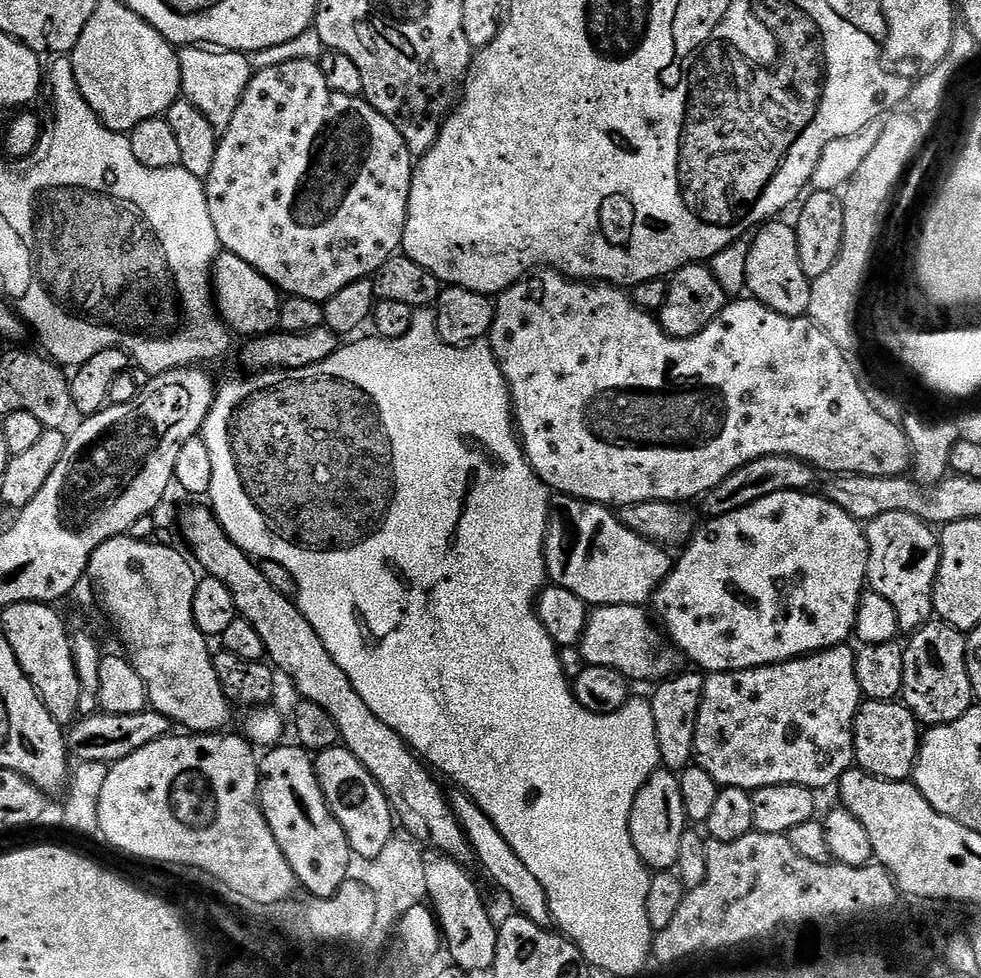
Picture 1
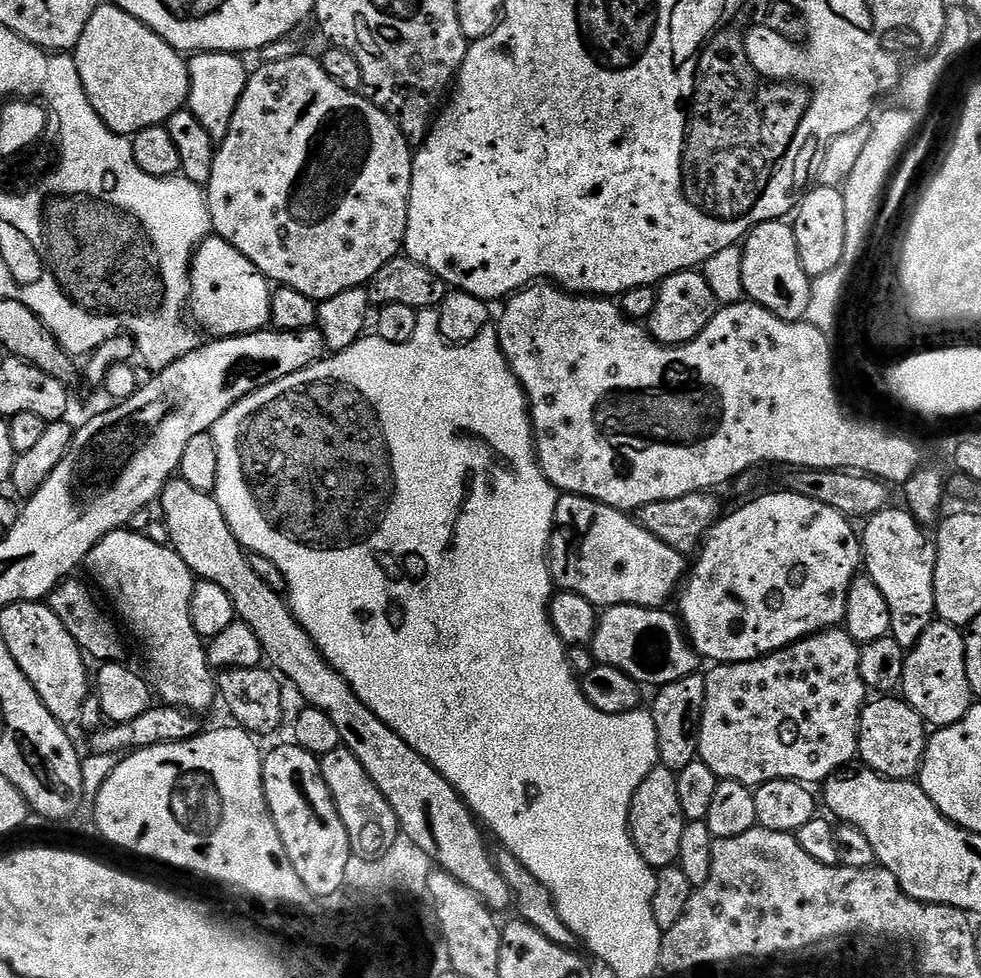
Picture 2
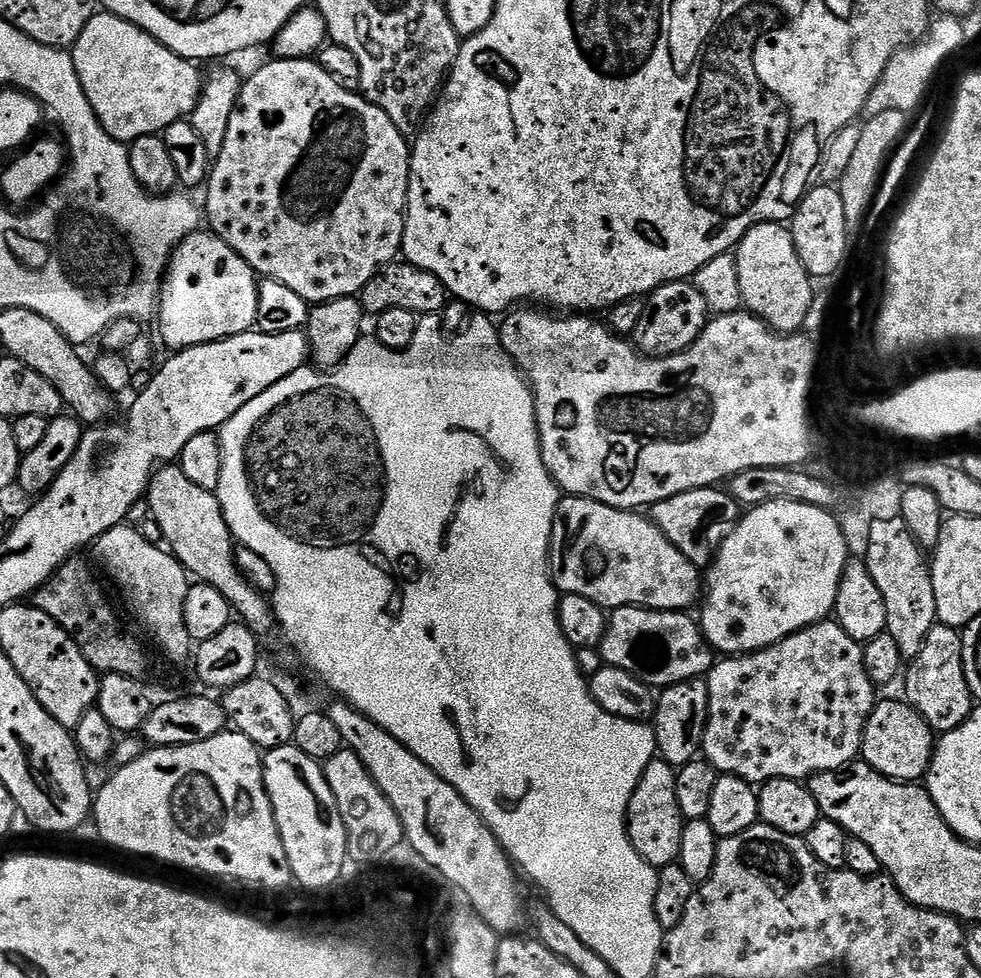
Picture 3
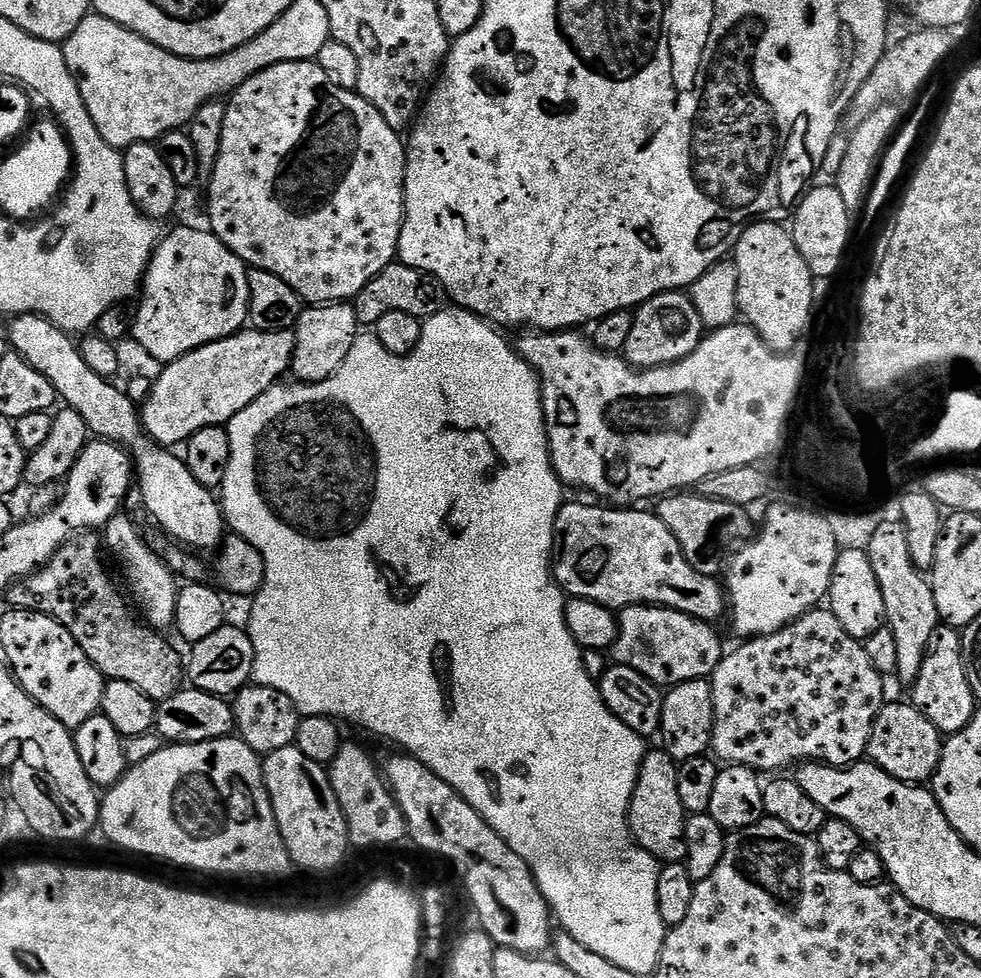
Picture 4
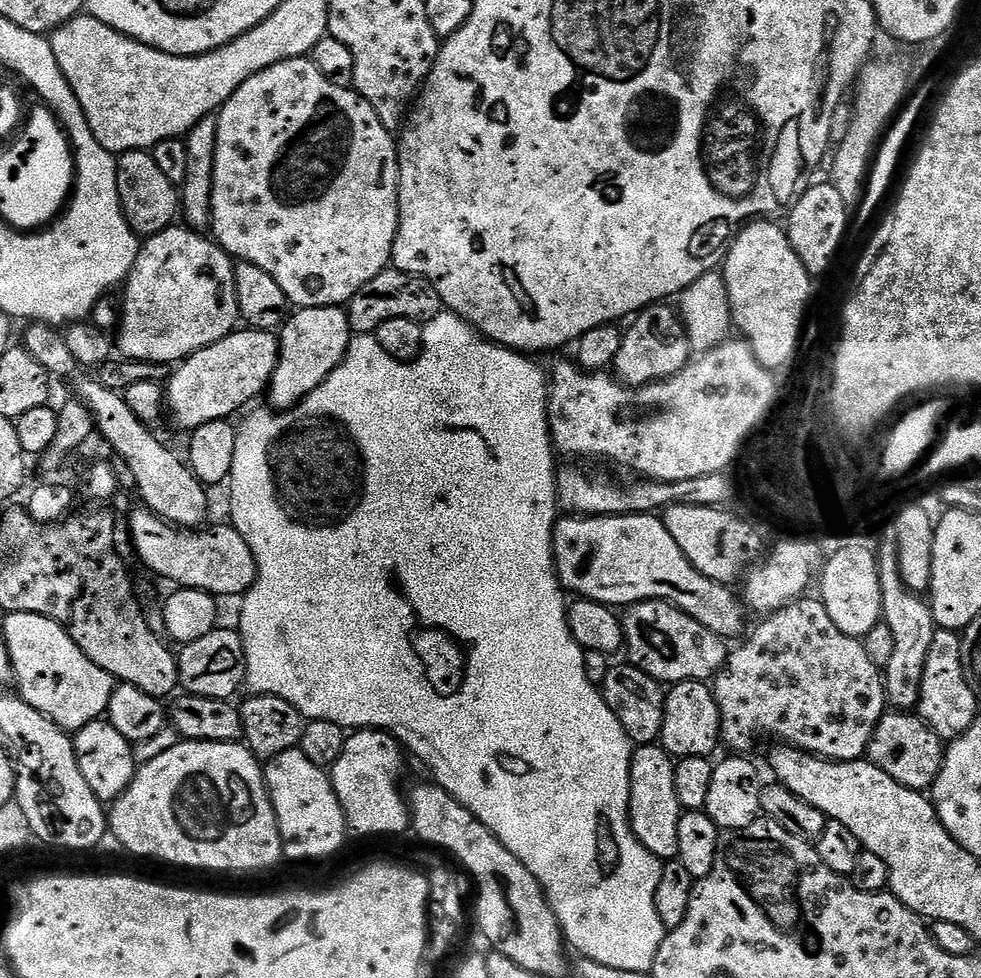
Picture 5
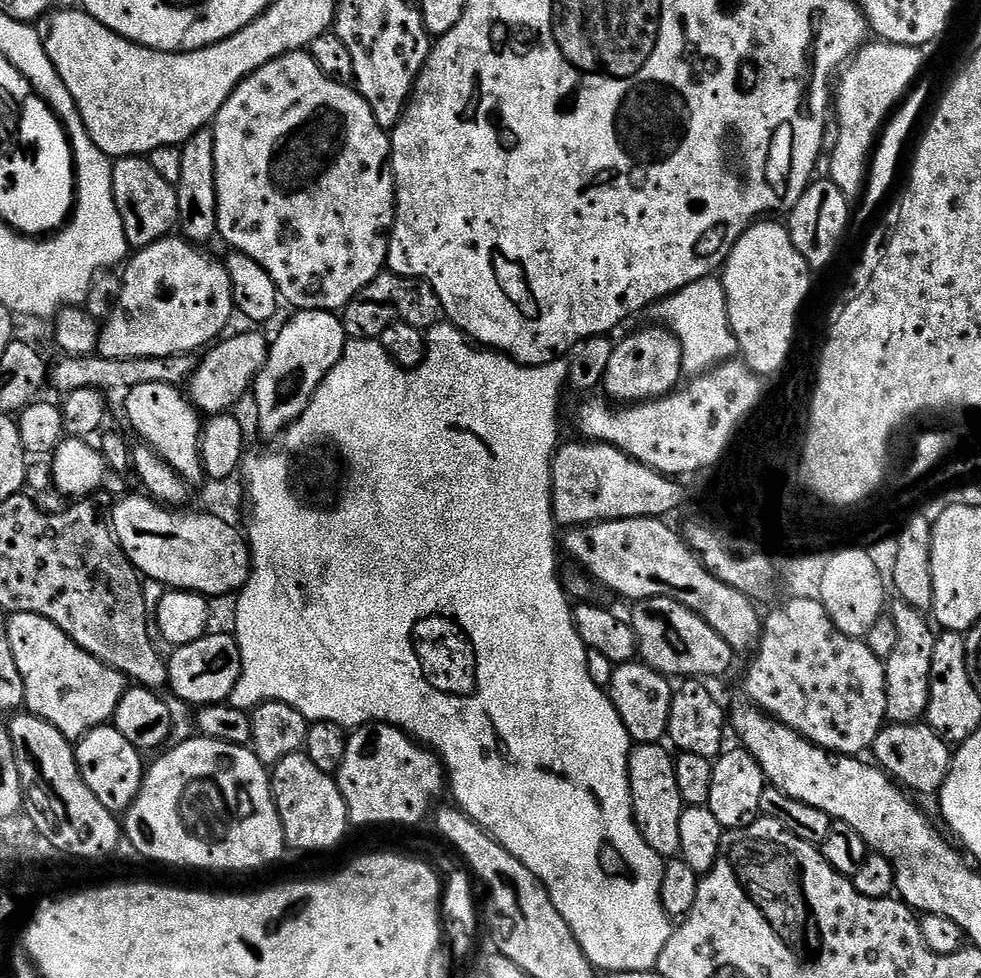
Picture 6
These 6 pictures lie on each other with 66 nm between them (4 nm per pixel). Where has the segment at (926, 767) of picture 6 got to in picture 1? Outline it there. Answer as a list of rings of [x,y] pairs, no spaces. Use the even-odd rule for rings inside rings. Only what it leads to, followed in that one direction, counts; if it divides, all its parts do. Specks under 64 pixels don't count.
[[[869,700],[861,703],[854,722],[855,763],[863,772],[880,780],[907,781],[915,773],[920,753],[922,725],[908,705],[896,700]]]

